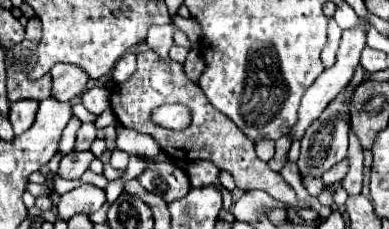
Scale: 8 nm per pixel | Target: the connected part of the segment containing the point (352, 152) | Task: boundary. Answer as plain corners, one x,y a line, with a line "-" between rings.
349,134
349,174
343,178
343,188
349,196
361,194
361,180
363,180
363,148
357,136

